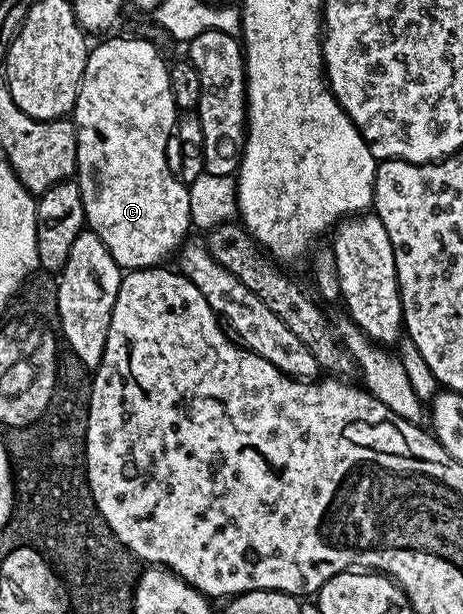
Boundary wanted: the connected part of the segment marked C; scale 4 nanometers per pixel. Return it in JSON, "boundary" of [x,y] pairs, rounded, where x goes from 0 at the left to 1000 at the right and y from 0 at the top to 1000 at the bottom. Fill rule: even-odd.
{"boundary":[[[233,64],[192,81],[164,160],[160,292],[177,314],[181,362],[270,443],[343,435],[363,425],[354,422],[374,420],[415,370],[410,314],[382,280],[363,274],[363,233],[367,239],[384,192],[363,111],[343,80],[320,64]]]}

